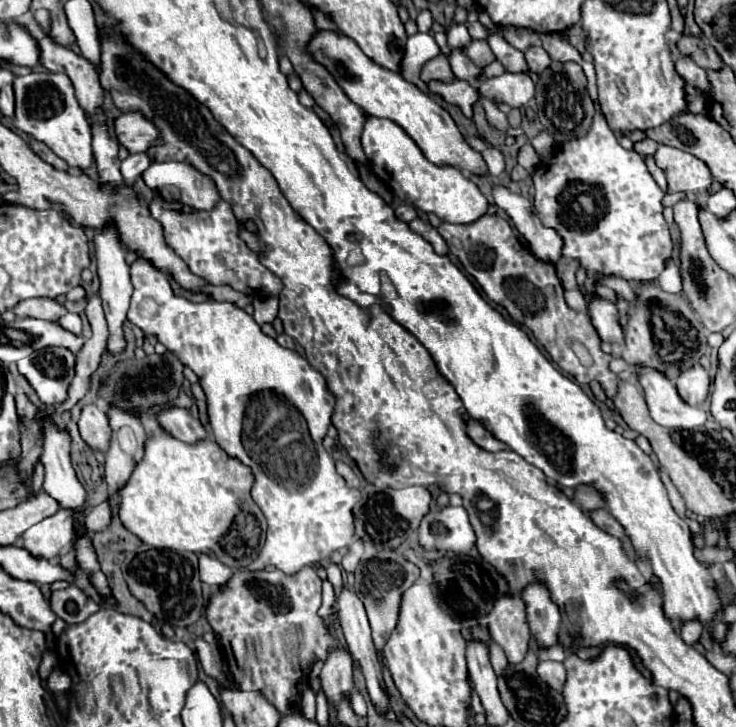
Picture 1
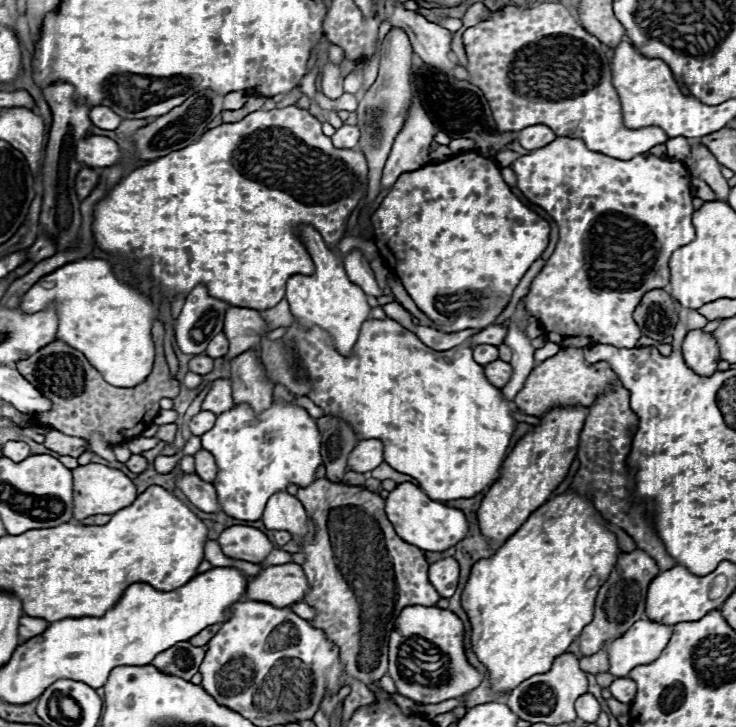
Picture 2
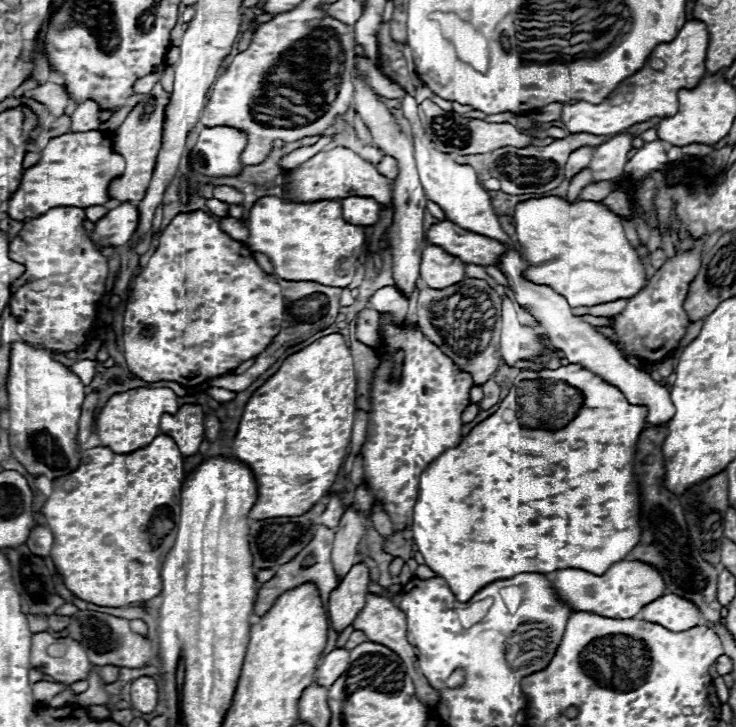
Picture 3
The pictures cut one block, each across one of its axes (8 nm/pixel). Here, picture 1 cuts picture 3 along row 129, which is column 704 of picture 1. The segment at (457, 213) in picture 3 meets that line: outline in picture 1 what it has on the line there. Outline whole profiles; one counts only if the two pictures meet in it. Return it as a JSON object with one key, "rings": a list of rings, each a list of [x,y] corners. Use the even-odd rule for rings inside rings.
{"rings":[[[638,366],[636,374],[654,422],[680,430],[692,430],[706,422],[706,412],[698,406],[686,404],[668,376],[662,376],[662,372],[650,366]]]}

